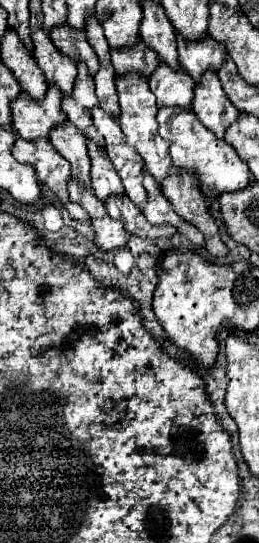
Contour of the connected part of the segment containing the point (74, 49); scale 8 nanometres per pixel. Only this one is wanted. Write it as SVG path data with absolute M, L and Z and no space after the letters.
M69 25L65 27L59 27L59 29L53 29L53 33L49 35L53 45L65 55L69 57L71 61L79 63L83 61L91 73L91 77L95 77L95 73L99 71L99 61L97 61L97 55L95 51L91 49L91 45L87 43L85 35L83 33L75 33L73 29L69 29Z

